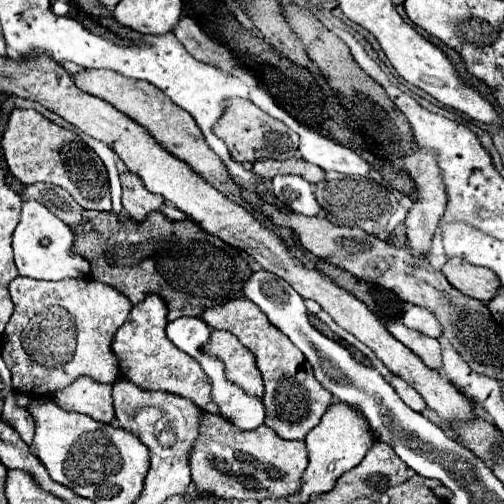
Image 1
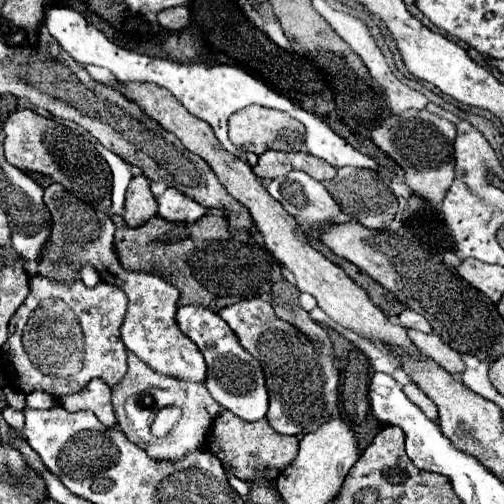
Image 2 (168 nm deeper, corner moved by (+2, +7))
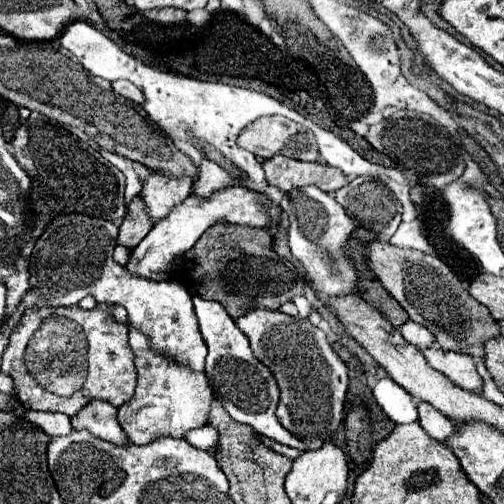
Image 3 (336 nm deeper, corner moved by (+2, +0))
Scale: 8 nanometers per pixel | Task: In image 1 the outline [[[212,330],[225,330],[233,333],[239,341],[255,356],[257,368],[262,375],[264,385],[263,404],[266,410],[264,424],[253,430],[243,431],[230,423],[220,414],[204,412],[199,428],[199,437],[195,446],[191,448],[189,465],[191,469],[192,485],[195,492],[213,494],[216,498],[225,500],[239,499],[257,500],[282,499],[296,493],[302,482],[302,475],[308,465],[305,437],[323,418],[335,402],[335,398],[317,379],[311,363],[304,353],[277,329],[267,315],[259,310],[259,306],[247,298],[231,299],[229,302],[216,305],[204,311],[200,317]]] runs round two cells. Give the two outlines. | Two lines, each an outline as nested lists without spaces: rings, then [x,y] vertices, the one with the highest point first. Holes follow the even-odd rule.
[[[244,297],[209,308],[200,319],[212,330],[233,333],[255,356],[264,385],[264,424],[281,439],[305,440],[307,433],[320,423],[323,414],[334,404],[335,398],[315,379],[311,363],[304,353],[269,321],[259,306]]]
[[[204,412],[199,428],[199,437],[191,448],[189,465],[192,485],[195,492],[213,494],[225,500],[282,499],[296,493],[302,482],[302,475],[308,465],[308,456],[304,440],[285,440],[276,435],[270,427],[263,424],[253,430],[243,431],[230,423],[220,414]]]

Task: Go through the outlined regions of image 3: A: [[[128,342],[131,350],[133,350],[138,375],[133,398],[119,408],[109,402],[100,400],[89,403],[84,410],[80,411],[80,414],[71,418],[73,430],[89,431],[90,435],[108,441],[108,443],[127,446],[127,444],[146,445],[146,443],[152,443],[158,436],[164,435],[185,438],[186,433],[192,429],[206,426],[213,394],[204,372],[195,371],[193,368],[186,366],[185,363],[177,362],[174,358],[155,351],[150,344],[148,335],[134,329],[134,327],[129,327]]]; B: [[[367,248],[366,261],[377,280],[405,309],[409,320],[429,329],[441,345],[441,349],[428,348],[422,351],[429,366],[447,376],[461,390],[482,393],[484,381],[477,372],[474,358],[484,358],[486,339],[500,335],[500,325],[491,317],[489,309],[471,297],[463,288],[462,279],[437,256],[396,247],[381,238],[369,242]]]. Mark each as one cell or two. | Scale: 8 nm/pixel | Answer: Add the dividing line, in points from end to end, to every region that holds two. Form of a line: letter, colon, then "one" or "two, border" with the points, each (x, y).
A: two, border (118, 408), (118, 423), (130, 443)
B: two, border (441, 349), (462, 352), (473, 358)

